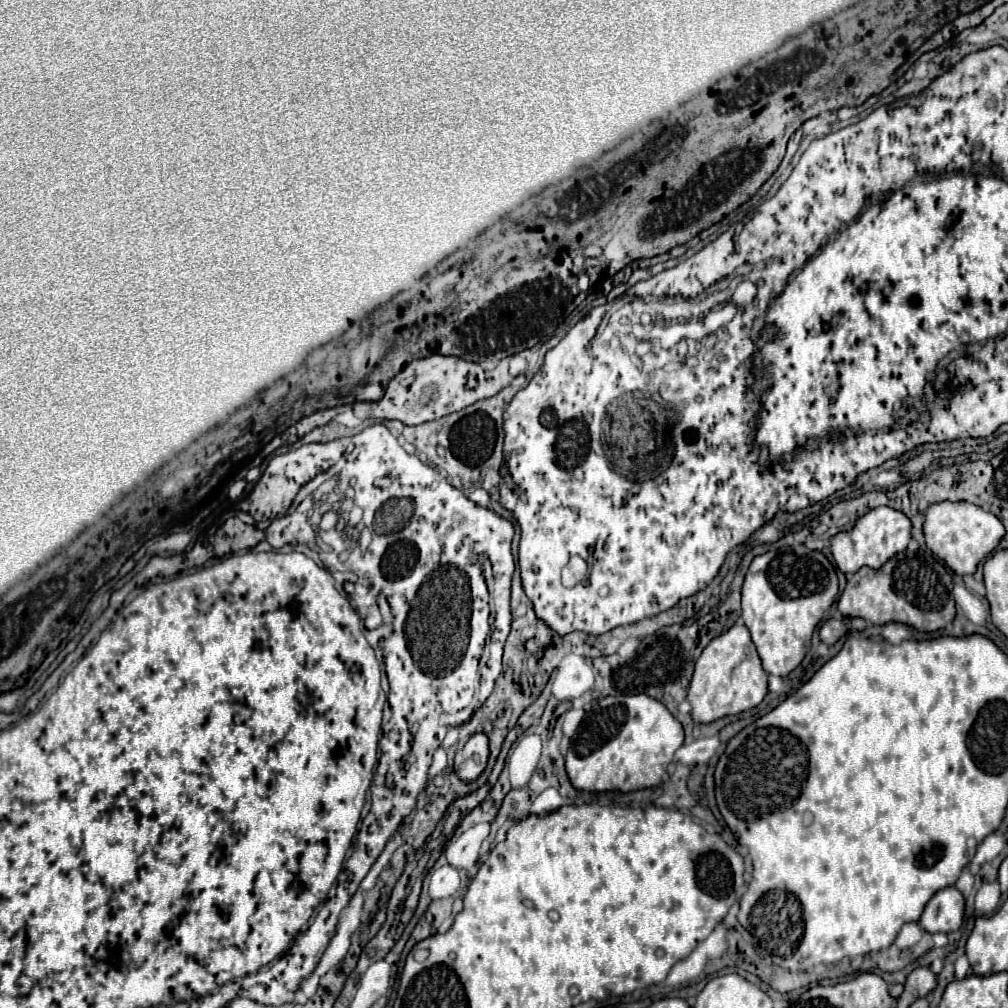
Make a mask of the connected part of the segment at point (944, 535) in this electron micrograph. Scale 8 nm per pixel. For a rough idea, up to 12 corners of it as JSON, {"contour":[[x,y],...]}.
{"contour":[[969,501],[925,511],[927,547],[973,575],[1005,529]]}

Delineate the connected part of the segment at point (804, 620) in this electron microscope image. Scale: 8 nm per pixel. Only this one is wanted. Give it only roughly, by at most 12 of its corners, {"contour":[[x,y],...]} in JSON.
{"contour":[[801,543],[751,561],[741,617],[785,677],[835,601],[837,575]]}

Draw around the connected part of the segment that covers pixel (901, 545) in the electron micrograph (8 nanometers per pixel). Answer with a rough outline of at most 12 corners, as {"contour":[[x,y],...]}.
{"contour":[[875,507],[831,537],[843,573],[907,549],[911,521]]}

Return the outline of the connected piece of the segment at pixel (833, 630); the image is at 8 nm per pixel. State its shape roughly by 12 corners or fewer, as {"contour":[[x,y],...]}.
{"contour":[[831,617],[819,629],[823,643],[833,645],[847,633],[843,619]]}

